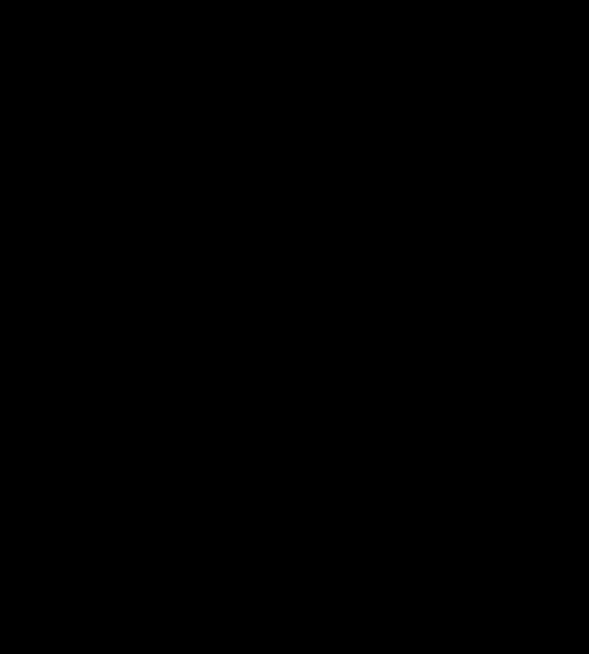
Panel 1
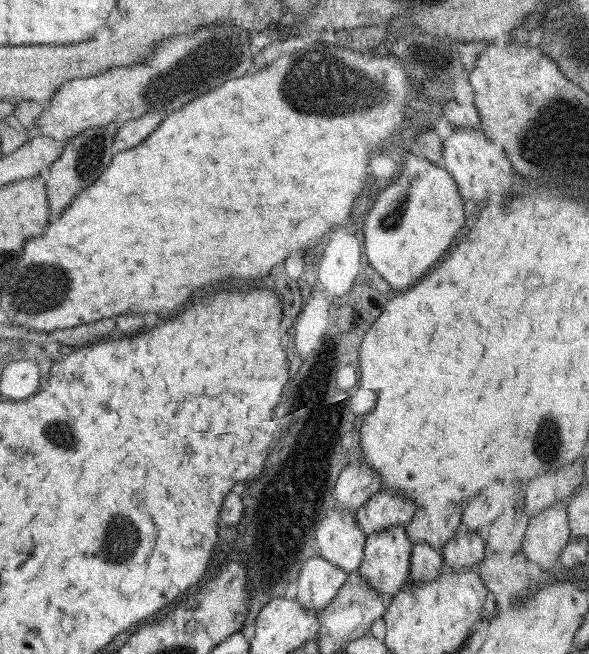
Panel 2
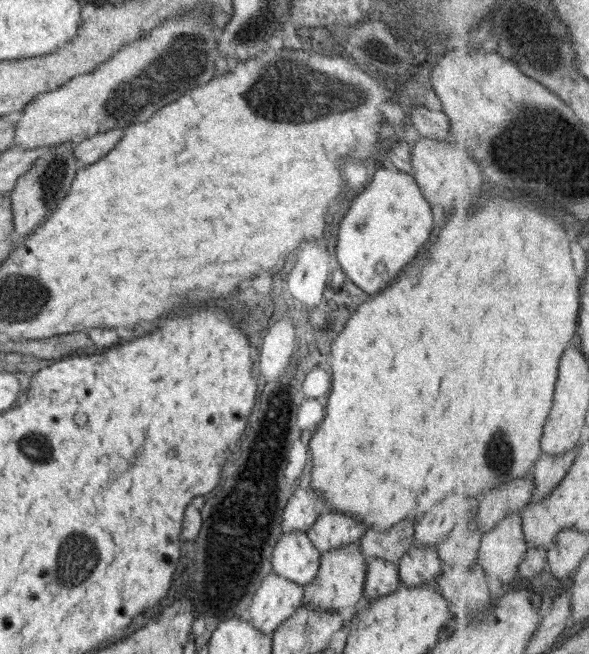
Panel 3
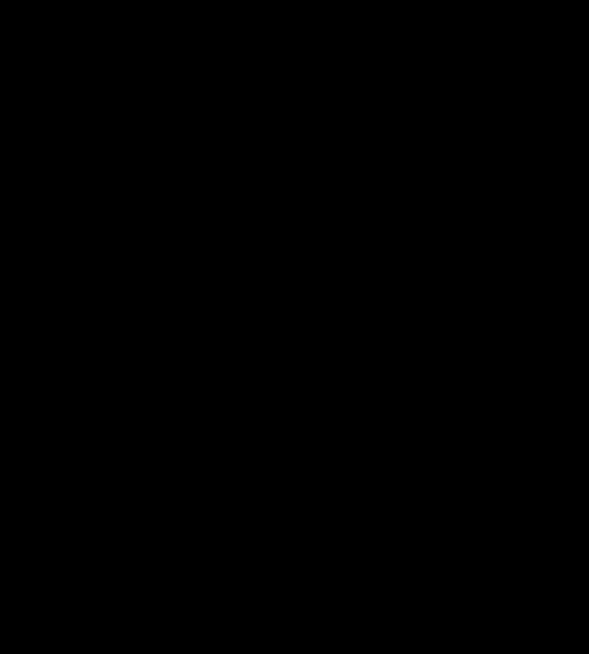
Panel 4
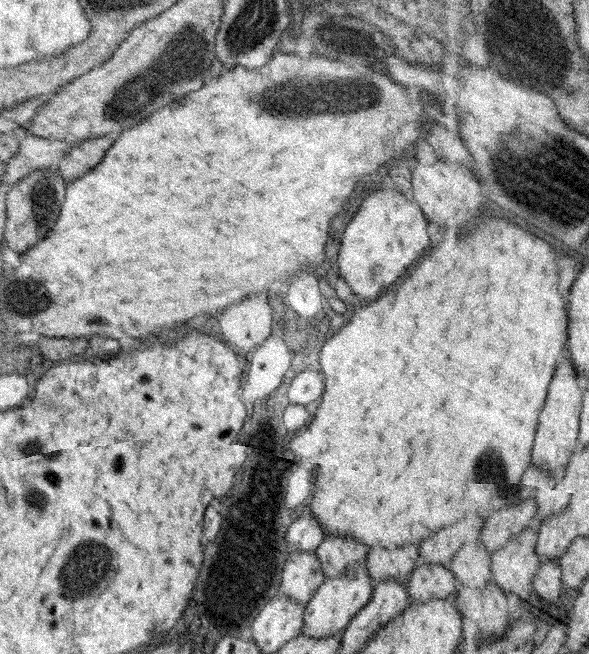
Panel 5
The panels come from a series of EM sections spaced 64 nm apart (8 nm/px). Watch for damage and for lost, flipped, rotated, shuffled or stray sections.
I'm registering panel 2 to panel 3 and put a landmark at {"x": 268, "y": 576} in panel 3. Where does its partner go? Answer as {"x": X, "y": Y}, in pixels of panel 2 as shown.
{"x": 312, "y": 566}

